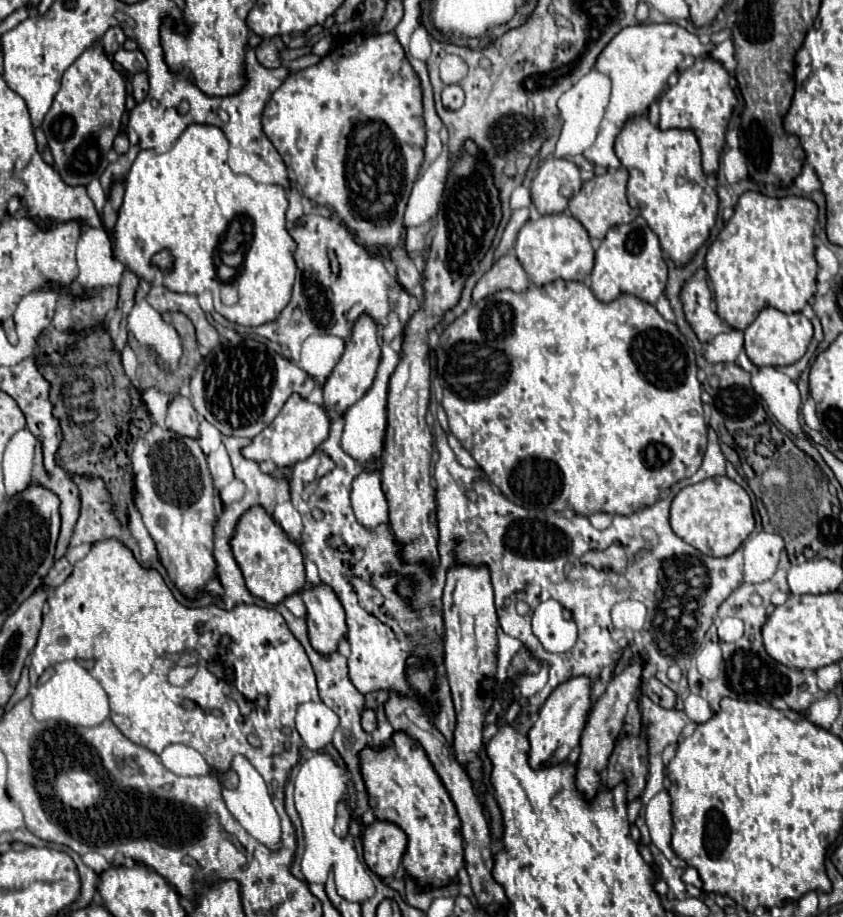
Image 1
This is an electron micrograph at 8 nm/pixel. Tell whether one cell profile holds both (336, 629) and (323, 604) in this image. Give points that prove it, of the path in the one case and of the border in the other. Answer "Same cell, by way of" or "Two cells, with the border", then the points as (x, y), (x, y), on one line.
Same cell, by way of (334, 614)

